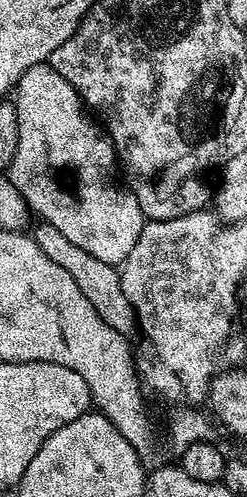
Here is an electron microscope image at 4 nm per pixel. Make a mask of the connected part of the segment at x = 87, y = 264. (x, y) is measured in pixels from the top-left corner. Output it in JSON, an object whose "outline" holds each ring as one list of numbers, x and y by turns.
{"outline":[[39,223,39,226,33,230,33,236,37,247,41,247,41,251,47,258,53,263,57,263,70,275,73,283,77,283,81,295,85,295,85,299,89,299,93,311,97,311,97,315,101,315,101,319,105,319,105,323,109,323,109,327,113,327,124,335,136,332,135,309,125,295,123,278,116,266,89,255,89,251,81,251,81,247,69,243,69,239,65,239,65,235,61,235,61,231,57,231,57,227,52,225]]}

